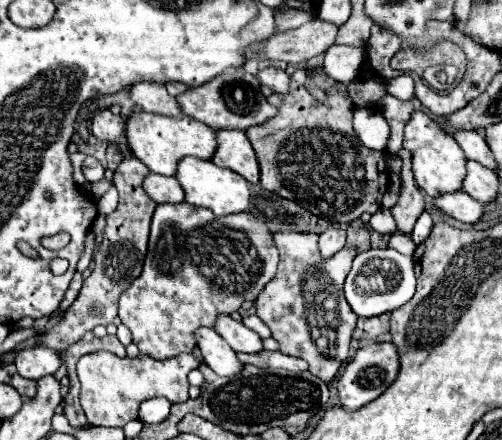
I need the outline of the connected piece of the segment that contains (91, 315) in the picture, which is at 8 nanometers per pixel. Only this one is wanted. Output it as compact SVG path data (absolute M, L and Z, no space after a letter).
M128 156L120 162L120 166L116 168L114 180L112 180L112 184L116 186L120 194L120 202L118 202L118 208L106 218L106 232L104 232L100 250L96 252L96 260L94 260L96 266L92 274L84 280L84 286L78 298L74 300L72 308L68 308L66 316L58 324L54 324L50 330L42 332L38 338L24 342L24 346L44 344L52 350L62 350L78 342L84 336L84 332L90 332L94 326L98 324L108 326L116 318L120 292L124 292L124 288L128 288L128 284L132 284L136 276L140 276L140 268L144 264L144 256L148 250L150 220L156 208L156 202L150 200L148 194L142 190L142 180L148 172L150 170L134 156Z

